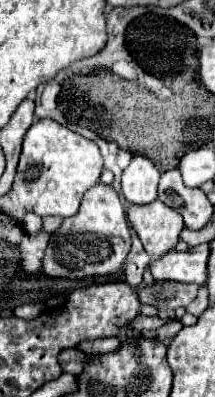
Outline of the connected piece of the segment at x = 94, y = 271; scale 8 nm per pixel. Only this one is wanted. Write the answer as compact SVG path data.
M97 183L85 193L77 215L65 219L53 233L41 269L47 277L61 277L71 281L95 275L111 275L121 269L129 249L131 233L125 221L123 205L111 185Z

